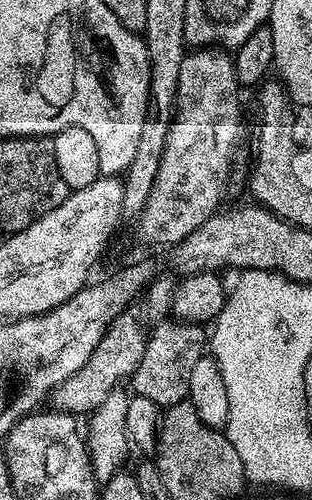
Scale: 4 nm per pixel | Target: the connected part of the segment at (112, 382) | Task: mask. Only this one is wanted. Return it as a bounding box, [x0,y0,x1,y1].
[49,309,149,417]

